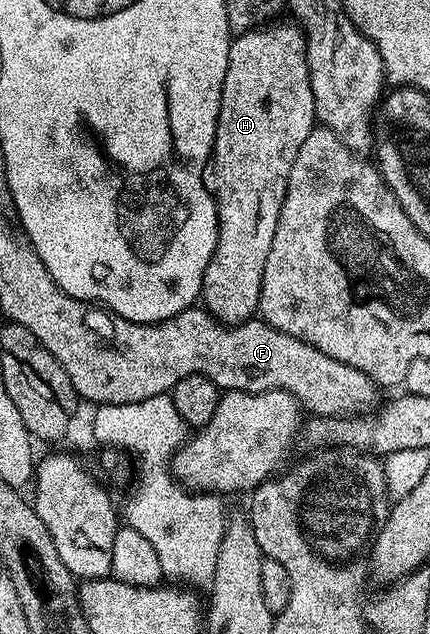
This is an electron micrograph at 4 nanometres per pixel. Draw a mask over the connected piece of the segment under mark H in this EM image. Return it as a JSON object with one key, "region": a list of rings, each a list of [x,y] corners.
{"region":[[[292,21],[289,22],[281,22],[278,26],[269,26],[273,24],[258,25],[252,30],[238,33],[229,43],[227,76],[223,80],[217,135],[213,141],[213,153],[211,155],[211,193],[217,204],[217,243],[215,244],[215,252],[211,256],[211,264],[207,264],[207,272],[203,276],[203,284],[201,285],[204,309],[208,310],[218,322],[226,324],[248,322],[258,313],[261,304],[263,268],[267,264],[267,252],[271,252],[271,240],[275,240],[275,224],[279,220],[287,180],[291,176],[291,164],[295,164],[295,156],[299,156],[299,148],[303,148],[303,140],[307,140],[309,133],[315,129],[317,113],[311,96],[311,76],[305,59],[305,34],[301,31],[300,26]]]}

